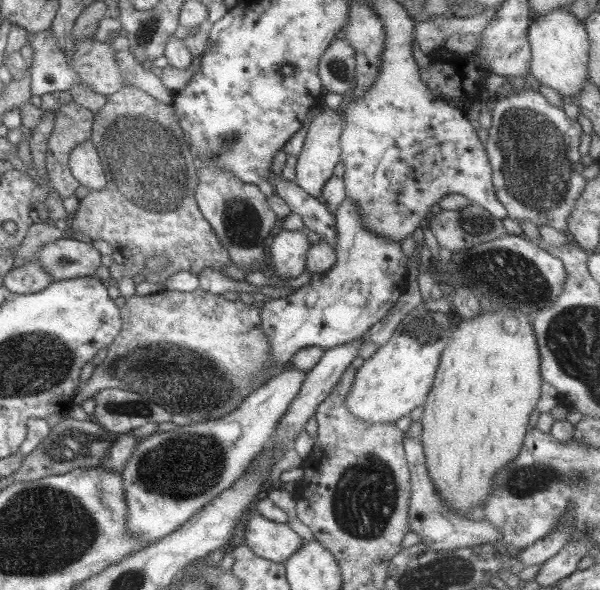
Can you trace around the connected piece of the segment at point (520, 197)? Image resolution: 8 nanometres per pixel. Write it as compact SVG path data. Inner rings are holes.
M530 88L515 90L515 94L501 98L493 94L489 102L491 128L487 129L488 137L484 144L485 155L492 172L492 185L495 196L505 207L509 218L520 223L532 222L535 226L551 226L560 233L568 230L567 219L570 217L575 201L584 189L582 155L577 151L581 127L563 113L563 109L551 105L540 93Z

